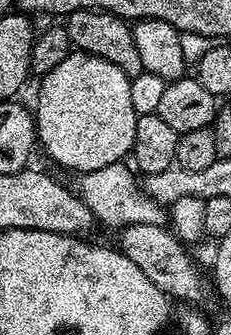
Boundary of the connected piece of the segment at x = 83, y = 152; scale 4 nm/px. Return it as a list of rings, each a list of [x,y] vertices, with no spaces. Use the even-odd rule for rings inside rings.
[[[73,53],[66,61],[50,69],[40,80],[40,92],[36,95],[34,118],[36,120],[36,138],[39,146],[60,167],[68,171],[83,173],[97,171],[111,163],[121,162],[131,152],[134,145],[138,110],[132,100],[133,80],[118,65],[110,65],[102,57],[83,53]]]

